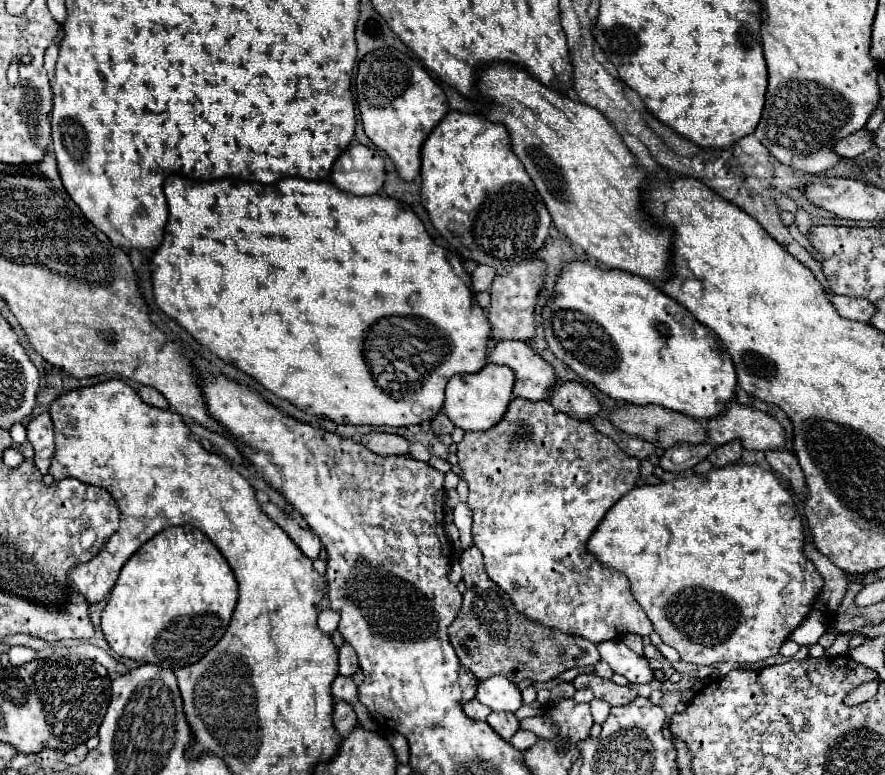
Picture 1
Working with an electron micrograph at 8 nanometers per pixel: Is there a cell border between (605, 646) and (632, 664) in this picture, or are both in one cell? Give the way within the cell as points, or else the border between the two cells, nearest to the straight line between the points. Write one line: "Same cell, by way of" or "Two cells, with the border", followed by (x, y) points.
Same cell, by way of (612, 654)

